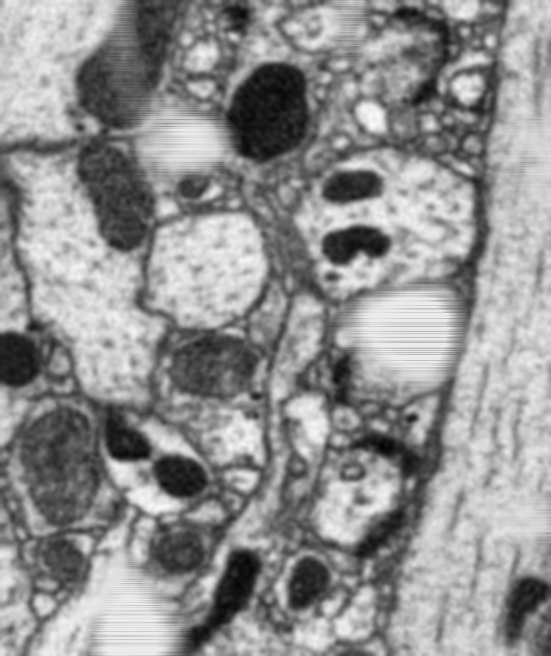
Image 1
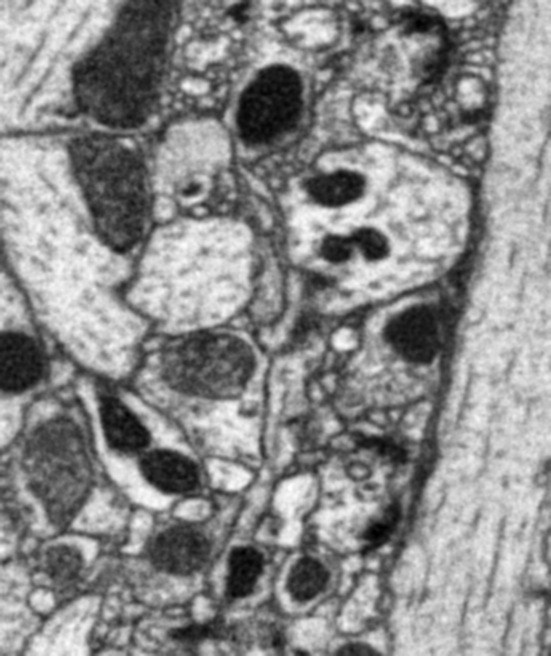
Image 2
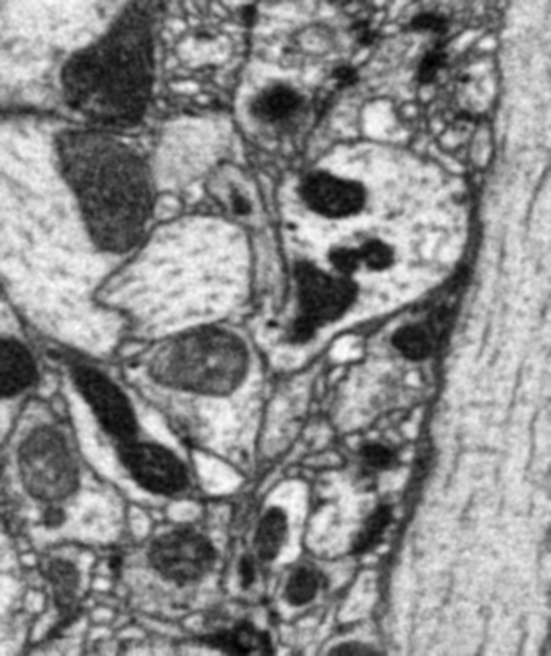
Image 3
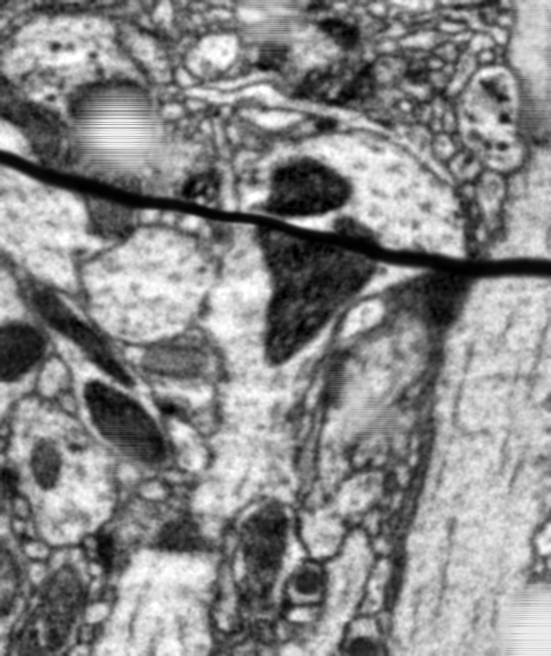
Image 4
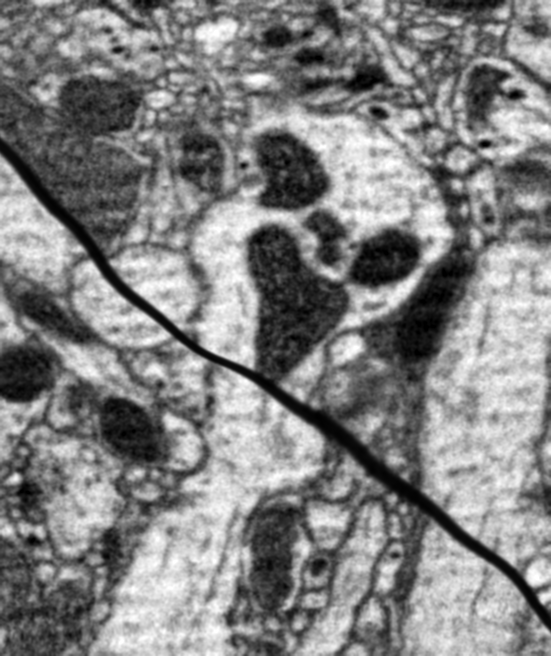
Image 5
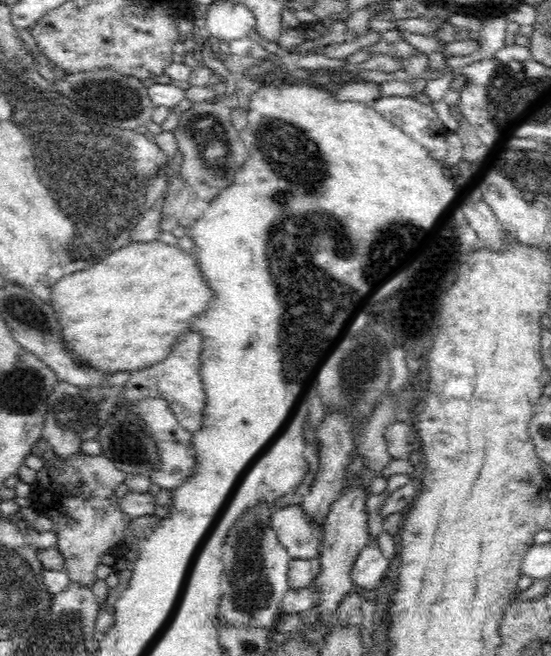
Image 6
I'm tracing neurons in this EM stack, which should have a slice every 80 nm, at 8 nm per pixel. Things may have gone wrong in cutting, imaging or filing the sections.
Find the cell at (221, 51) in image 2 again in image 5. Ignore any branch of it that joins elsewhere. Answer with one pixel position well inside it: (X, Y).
(211, 36)

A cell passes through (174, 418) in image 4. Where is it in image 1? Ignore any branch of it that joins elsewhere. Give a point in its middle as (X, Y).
(245, 480)

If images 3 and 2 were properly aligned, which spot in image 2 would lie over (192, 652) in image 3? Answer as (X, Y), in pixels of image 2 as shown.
(187, 643)

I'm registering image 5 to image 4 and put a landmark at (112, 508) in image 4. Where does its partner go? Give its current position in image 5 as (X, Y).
(121, 516)

